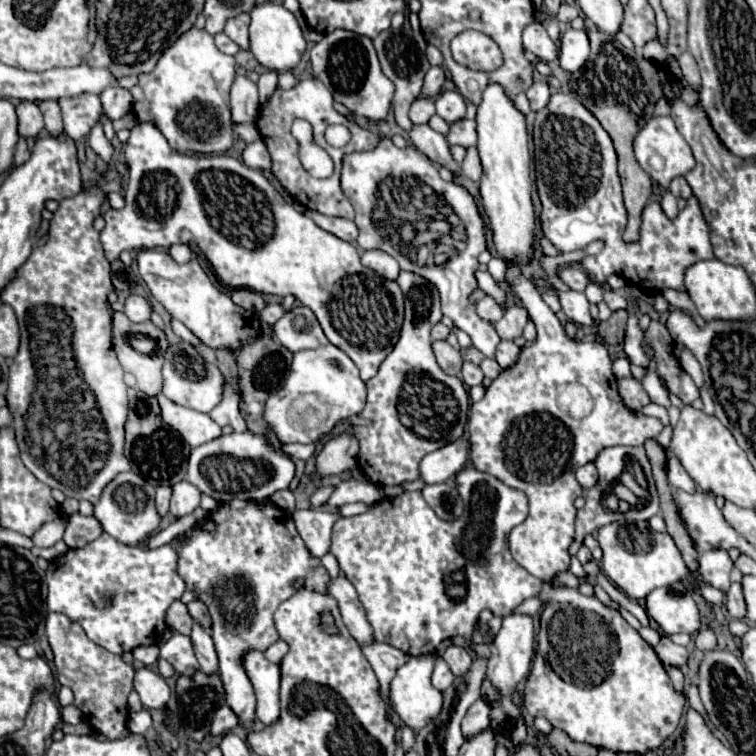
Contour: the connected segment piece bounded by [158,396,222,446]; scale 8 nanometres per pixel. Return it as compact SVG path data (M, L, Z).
M158 396L158 402L162 408L162 420L174 430L178 430L190 446L206 444L222 434L220 426L208 414L174 404L166 396Z

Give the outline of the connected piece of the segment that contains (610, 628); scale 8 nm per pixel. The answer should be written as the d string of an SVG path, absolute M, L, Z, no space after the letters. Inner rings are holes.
M544 584L540 598L544 600L540 632L546 632L548 640L538 638L536 662L532 664L524 686L524 708L532 716L544 716L554 728L562 728L576 742L588 742L614 752L644 754L660 748L668 738L672 738L680 724L684 694L678 694L672 688L654 648L642 640L618 610L604 606L596 596L582 596L574 588L554 588Z

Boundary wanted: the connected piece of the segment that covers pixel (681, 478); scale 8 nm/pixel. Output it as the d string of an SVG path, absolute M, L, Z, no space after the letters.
M668 456L668 482L672 488L682 488L686 492L696 492L694 480L688 476L684 466L676 456Z

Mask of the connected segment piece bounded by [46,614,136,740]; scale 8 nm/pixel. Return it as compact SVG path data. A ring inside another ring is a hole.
M50 614L46 622L48 642L54 650L54 664L56 664L56 678L60 684L72 688L74 692L74 706L82 710L84 720L108 740L126 738L130 734L128 722L128 694L132 692L132 678L134 666L124 662L122 656L104 650L102 646L94 644L84 628L64 614Z

